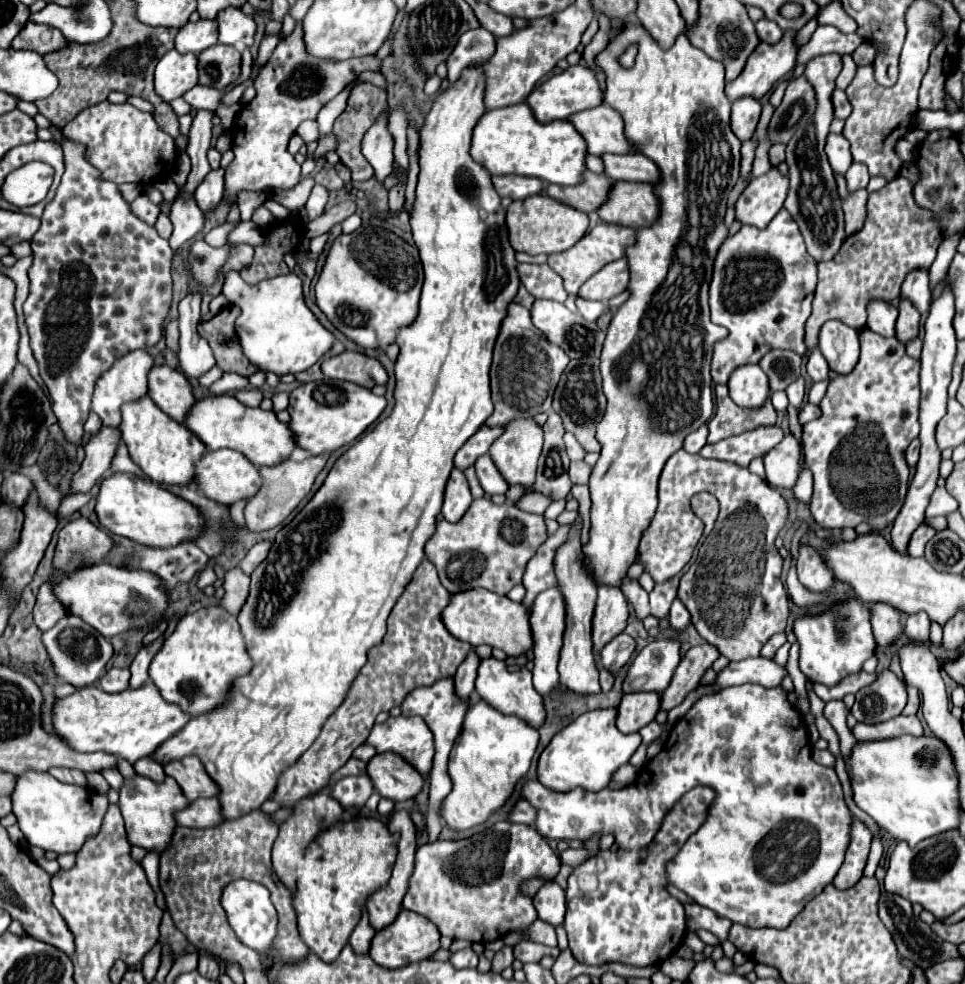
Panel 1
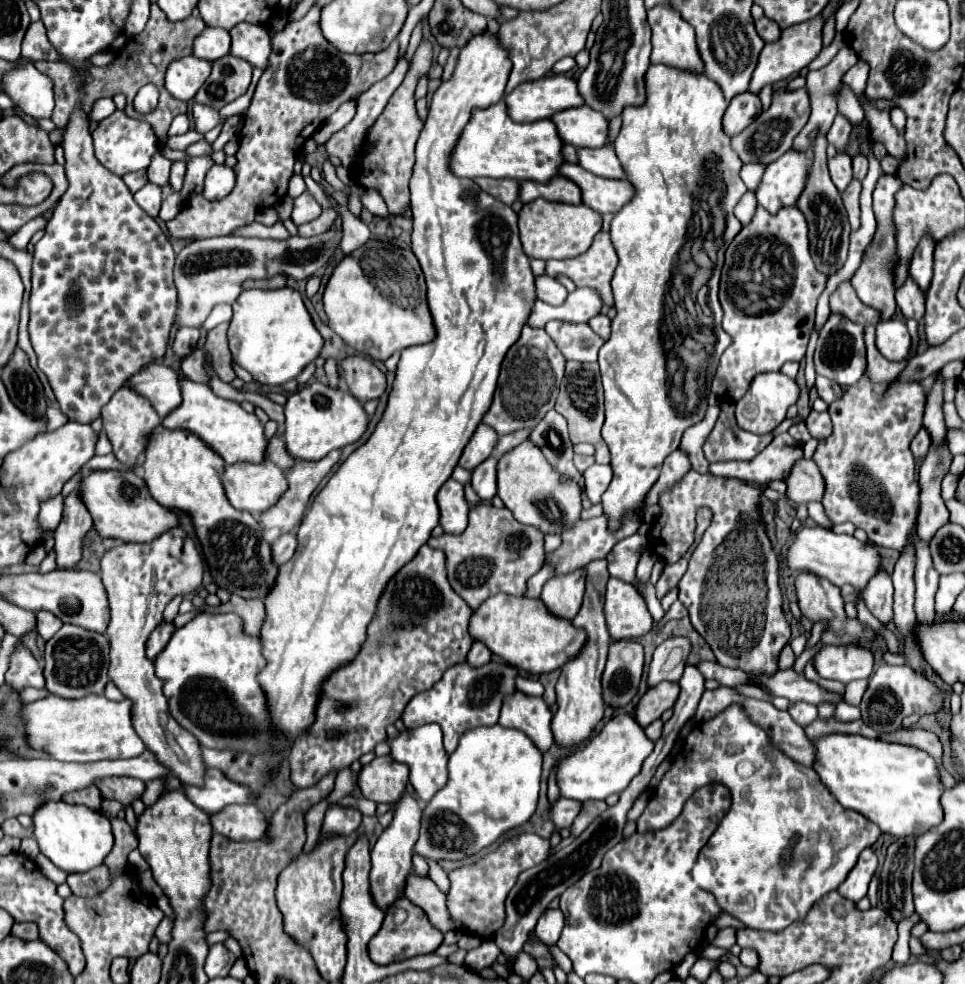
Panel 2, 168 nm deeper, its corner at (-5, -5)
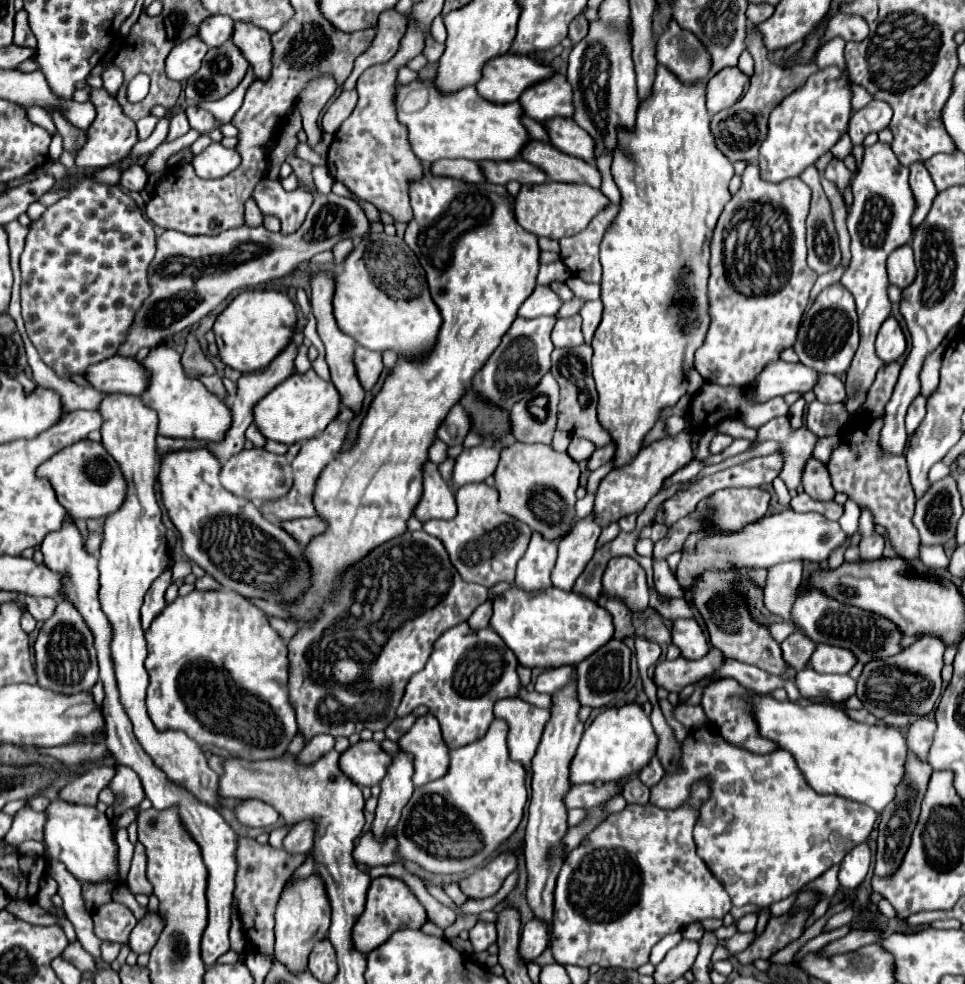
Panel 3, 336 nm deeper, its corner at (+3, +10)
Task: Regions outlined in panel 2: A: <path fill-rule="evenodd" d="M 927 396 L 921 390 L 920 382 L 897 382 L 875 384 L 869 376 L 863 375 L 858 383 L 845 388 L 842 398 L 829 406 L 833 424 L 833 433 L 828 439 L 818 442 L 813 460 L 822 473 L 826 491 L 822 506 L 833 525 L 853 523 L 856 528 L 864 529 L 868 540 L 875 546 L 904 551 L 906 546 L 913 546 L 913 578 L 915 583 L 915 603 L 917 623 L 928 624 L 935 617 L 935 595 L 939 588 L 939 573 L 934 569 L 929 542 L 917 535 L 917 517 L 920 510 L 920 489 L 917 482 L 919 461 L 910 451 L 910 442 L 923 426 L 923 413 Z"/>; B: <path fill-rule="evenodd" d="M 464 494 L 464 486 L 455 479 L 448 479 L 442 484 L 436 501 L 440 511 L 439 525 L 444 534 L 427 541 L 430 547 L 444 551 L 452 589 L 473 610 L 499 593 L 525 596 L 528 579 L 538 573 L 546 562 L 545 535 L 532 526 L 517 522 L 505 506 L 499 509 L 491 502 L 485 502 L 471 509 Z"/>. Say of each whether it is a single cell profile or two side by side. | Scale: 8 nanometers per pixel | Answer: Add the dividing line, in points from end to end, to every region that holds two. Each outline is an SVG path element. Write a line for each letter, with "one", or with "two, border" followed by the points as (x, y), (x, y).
A: one
B: two, border (470, 508), (463, 531), (459, 534), (444, 533)

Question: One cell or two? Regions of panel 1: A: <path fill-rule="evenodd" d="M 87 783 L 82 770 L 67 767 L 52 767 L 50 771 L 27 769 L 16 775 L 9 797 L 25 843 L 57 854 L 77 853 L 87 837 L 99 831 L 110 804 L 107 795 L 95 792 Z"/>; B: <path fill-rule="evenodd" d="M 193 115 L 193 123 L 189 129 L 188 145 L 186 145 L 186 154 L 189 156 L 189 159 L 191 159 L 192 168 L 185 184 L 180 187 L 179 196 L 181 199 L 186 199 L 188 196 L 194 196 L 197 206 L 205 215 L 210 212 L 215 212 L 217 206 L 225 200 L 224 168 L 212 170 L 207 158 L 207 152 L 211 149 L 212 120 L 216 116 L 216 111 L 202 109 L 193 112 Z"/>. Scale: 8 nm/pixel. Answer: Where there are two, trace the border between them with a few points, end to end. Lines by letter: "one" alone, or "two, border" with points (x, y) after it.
A: two, border (49, 771), (52, 776), (60, 781), (76, 783), (87, 787)
B: two, border (212, 172), (194, 190), (194, 195)

